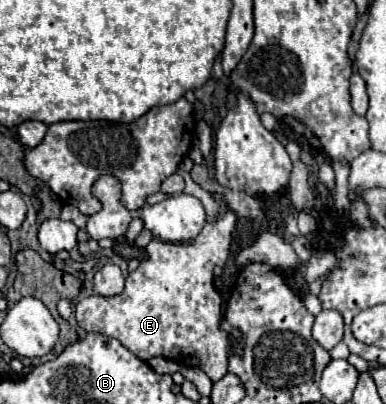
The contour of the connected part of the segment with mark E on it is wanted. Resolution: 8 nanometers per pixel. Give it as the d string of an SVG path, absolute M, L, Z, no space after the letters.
M219 196L215 200L223 206L225 214L215 224L205 224L201 234L193 242L185 244L171 244L161 240L151 240L147 244L149 260L143 260L139 270L131 272L127 276L127 284L121 294L117 296L89 296L85 300L79 300L75 306L75 318L81 328L87 332L99 332L111 338L117 338L127 350L131 350L137 358L149 360L153 356L163 356L169 360L175 360L183 366L201 368L213 382L217 382L221 376L227 374L227 358L231 358L231 340L225 330L221 330L220 316L222 316L223 303L221 295L213 288L213 268L224 265L229 256L231 246L231 232L235 228L237 216L225 208Z

